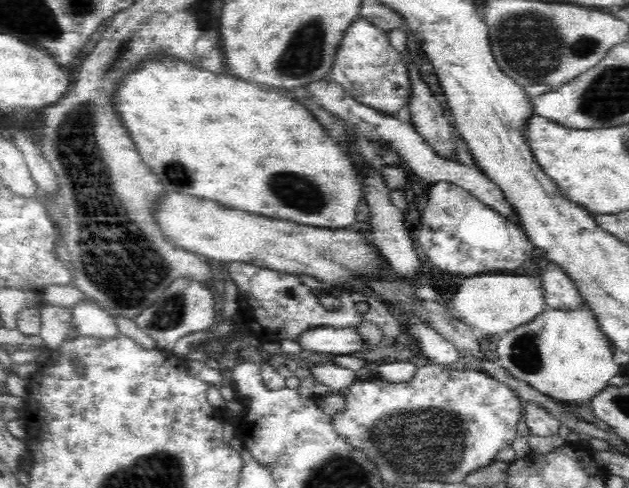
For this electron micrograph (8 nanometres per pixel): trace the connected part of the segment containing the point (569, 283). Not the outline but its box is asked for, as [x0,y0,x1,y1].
[540,262,583,313]

